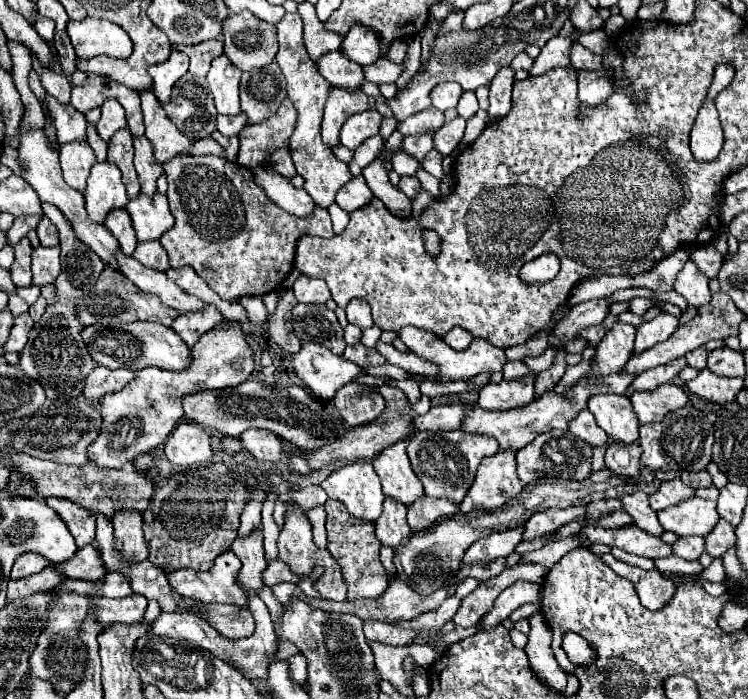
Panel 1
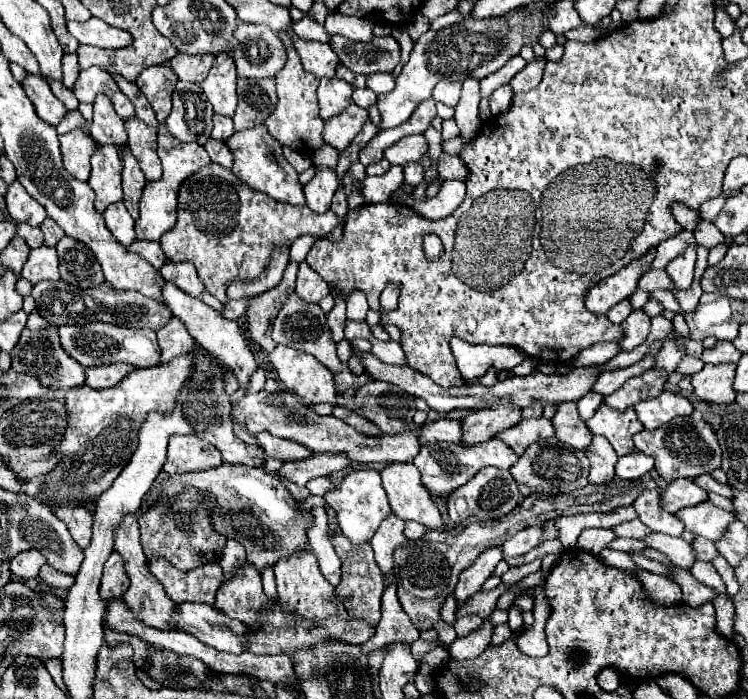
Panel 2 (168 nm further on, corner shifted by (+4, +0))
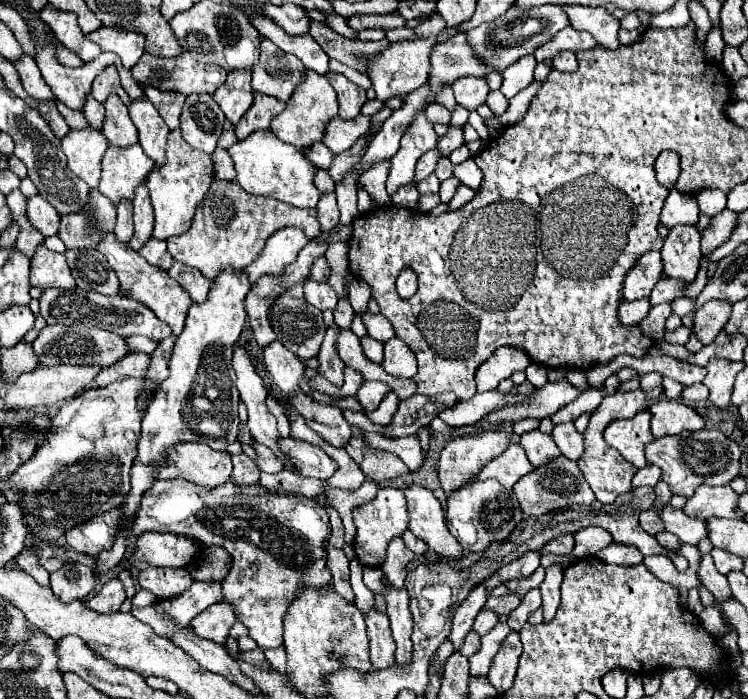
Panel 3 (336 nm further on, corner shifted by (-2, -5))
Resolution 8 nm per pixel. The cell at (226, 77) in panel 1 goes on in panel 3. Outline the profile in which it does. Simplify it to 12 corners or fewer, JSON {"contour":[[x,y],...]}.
{"contour":[[232,70],[212,94],[232,124],[252,104],[248,70]]}

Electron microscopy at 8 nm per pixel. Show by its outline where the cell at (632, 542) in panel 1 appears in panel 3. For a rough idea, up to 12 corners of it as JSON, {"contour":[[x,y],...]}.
{"contour":[[702,554],[698,578],[718,602],[732,596],[726,576]]}

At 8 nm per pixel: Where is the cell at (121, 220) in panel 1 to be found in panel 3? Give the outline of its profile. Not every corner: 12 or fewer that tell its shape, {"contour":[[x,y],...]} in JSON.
{"contour":[[132,202],[116,206],[114,234],[120,242],[132,240]]}

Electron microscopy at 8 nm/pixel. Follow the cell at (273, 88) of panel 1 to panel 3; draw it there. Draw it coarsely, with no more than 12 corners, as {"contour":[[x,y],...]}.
{"contour":[[254,92],[254,102],[236,124],[236,136],[248,138],[270,128],[284,102]]}

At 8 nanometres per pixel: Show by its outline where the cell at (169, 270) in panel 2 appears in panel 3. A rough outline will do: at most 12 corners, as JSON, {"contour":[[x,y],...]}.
{"contour":[[180,262],[168,270],[194,302],[208,298],[210,280]]}

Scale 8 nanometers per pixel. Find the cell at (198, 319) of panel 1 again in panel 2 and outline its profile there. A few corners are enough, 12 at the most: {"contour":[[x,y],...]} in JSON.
{"contour":[[180,319],[158,329],[160,363],[188,353],[194,339]]}

